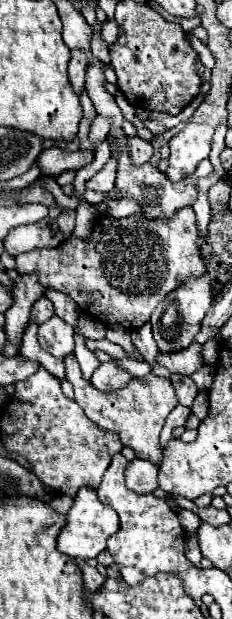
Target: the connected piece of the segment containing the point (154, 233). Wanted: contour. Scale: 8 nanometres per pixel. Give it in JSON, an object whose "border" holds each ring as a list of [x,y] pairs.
{"border":[[[190,206],[178,210],[172,218],[146,220],[144,214],[112,218],[98,214],[88,238],[66,238],[56,248],[36,248],[16,256],[20,274],[38,272],[44,288],[68,294],[80,310],[102,324],[120,324],[126,330],[138,330],[150,320],[158,302],[184,282],[188,276],[206,272],[198,246],[196,214]]]}

